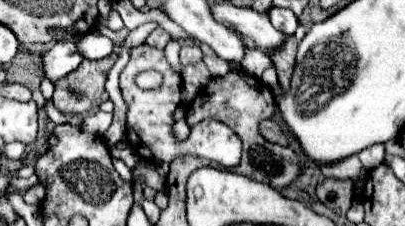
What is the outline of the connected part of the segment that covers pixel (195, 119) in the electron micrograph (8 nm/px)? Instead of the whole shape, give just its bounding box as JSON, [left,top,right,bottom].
[186,71,302,191]

